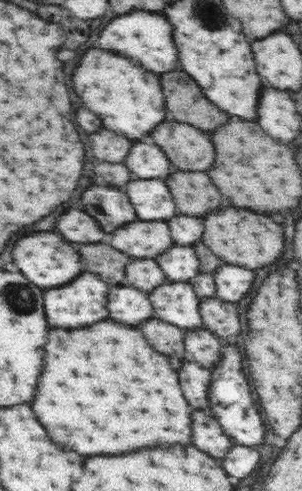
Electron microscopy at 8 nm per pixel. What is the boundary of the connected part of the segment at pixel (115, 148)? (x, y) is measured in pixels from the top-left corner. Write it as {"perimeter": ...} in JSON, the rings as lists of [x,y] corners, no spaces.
{"perimeter":[[[99,131],[91,135],[91,149],[98,161],[109,161],[109,163],[123,163],[135,143],[127,137],[121,137],[121,133],[113,131]]]}

